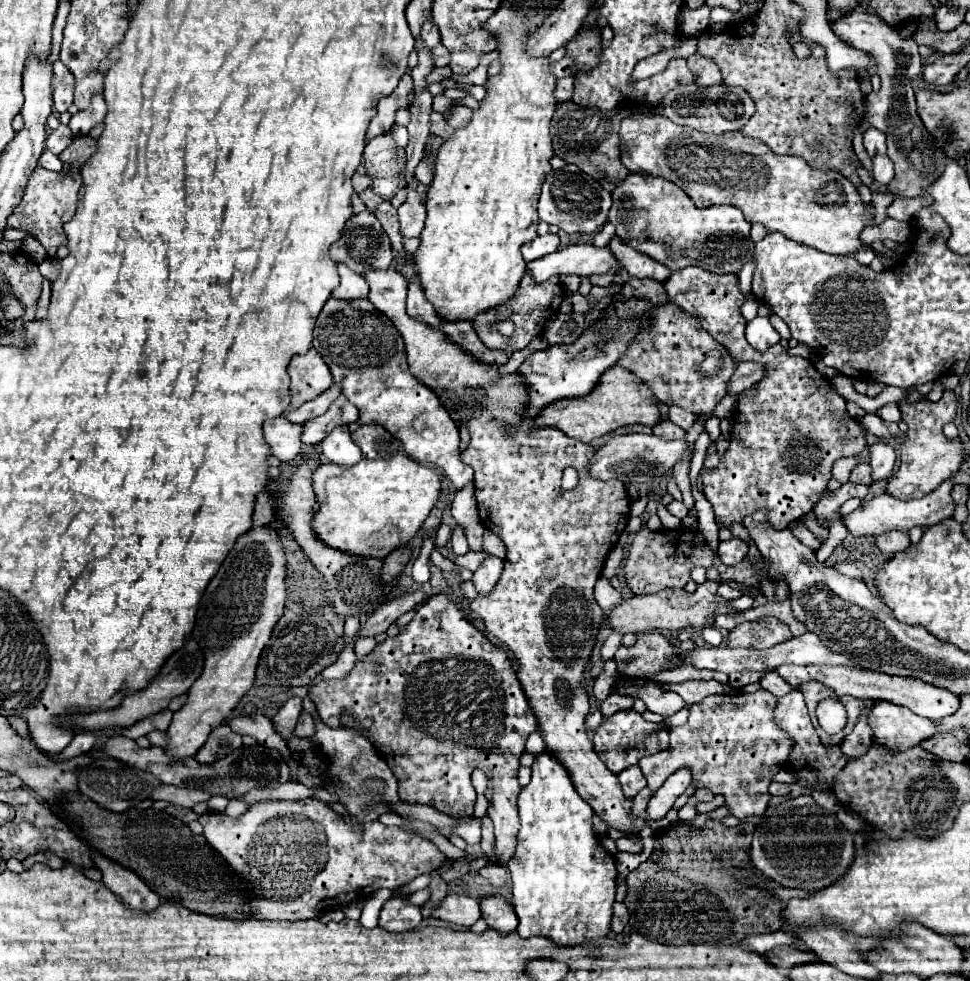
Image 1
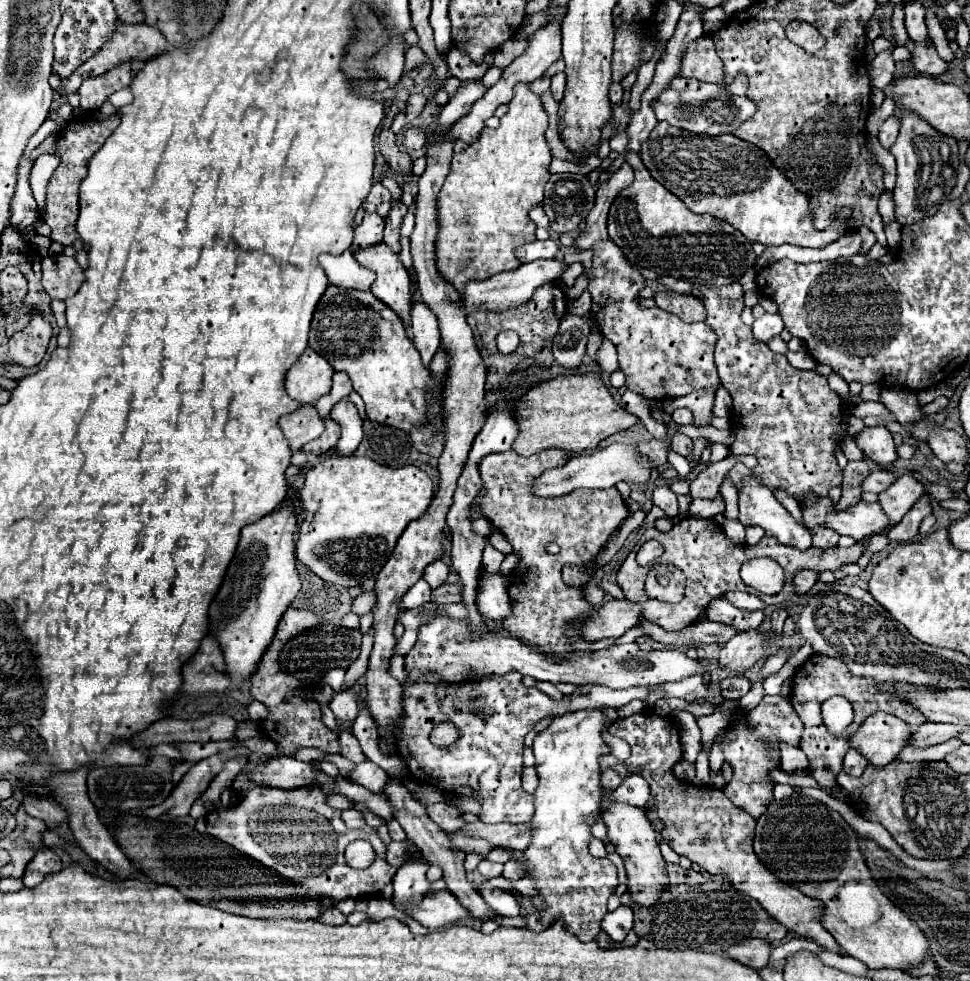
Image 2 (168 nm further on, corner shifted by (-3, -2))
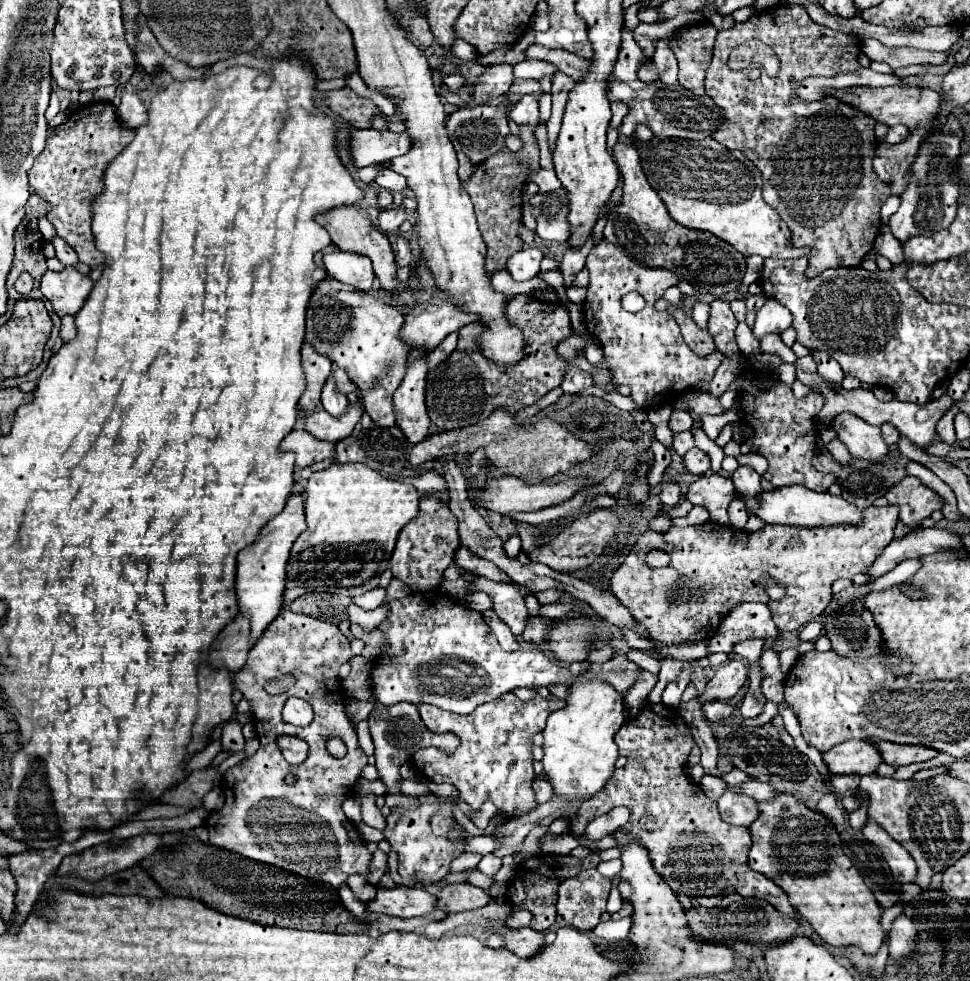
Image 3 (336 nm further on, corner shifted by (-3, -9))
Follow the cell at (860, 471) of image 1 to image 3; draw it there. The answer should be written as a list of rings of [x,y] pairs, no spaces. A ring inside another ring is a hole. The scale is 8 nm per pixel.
[[[917,477],[903,479],[899,485],[891,487],[885,493],[885,497],[891,505],[899,507],[899,519],[907,525],[921,523],[933,511],[941,509],[945,503],[935,491],[923,485]]]

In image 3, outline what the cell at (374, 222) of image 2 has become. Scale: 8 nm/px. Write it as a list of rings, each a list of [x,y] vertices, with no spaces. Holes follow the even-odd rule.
[[[393,207],[393,209],[385,209],[381,211],[379,219],[377,219],[377,227],[381,231],[387,231],[387,233],[397,233],[399,231],[399,225],[407,221],[407,213],[403,207]]]

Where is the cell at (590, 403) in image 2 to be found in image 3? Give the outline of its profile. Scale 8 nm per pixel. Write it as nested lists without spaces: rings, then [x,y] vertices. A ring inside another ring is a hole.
[[[495,409],[481,423],[469,425],[465,429],[457,429],[457,431],[439,431],[425,437],[421,443],[417,443],[411,449],[409,461],[413,465],[421,465],[427,461],[441,461],[445,457],[469,459],[469,455],[473,455],[473,451],[477,451],[479,447],[485,451],[489,463],[493,463],[497,471],[517,477],[525,483],[541,483],[561,471],[571,469],[573,465],[589,459],[595,453],[593,445],[571,435],[571,431],[565,429],[565,425],[559,425],[551,419],[543,419],[533,427],[521,427],[521,425],[515,425],[513,413]]]

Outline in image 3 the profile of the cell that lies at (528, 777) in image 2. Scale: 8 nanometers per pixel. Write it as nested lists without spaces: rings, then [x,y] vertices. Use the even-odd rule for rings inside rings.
[[[539,777],[533,781],[533,791],[535,791],[535,799],[537,799],[539,805],[541,805],[541,803],[547,803],[547,801],[553,797],[553,787],[551,787],[551,783],[547,783],[547,781],[539,779]]]

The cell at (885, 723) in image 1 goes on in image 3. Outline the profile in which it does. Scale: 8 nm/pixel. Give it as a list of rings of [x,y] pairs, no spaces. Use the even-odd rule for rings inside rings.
[[[845,741],[823,753],[823,763],[831,775],[871,775],[881,765],[881,755],[877,747],[869,741]]]

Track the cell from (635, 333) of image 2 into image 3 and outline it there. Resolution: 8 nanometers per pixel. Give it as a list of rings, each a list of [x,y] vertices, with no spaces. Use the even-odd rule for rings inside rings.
[[[607,239],[591,249],[587,257],[587,269],[591,273],[591,283],[583,303],[585,325],[589,335],[593,335],[603,349],[605,359],[599,369],[609,371],[615,387],[627,385],[633,401],[643,409],[649,409],[659,403],[671,403],[673,391],[683,393],[685,389],[697,387],[701,381],[713,379],[713,373],[723,361],[723,353],[715,351],[699,357],[683,341],[677,321],[667,311],[655,309],[655,301],[669,287],[679,283],[673,271],[633,263],[633,259],[629,259],[621,249],[613,247]],[[629,291],[637,291],[645,299],[645,307],[639,313],[621,309],[621,297]]]

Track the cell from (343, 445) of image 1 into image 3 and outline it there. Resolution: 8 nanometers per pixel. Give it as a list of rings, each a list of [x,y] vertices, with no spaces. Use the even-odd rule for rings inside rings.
[[[333,373],[329,375],[329,379],[327,379],[325,387],[323,387],[321,403],[323,403],[325,411],[327,411],[327,413],[331,413],[331,415],[335,415],[335,417],[337,417],[337,415],[341,415],[341,413],[347,409],[347,405],[349,405],[347,397],[345,397],[345,395],[341,395],[341,391],[337,391],[337,389],[335,389]]]

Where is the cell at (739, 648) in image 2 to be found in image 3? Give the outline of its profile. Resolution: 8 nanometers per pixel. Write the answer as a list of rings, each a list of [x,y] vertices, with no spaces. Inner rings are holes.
[[[729,661],[715,671],[713,679],[707,681],[705,691],[699,695],[699,703],[707,701],[729,701],[747,681],[747,667],[739,661]]]

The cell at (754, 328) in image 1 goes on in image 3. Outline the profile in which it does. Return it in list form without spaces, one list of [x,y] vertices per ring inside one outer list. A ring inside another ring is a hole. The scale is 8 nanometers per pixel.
[[[767,299],[765,305],[757,311],[757,321],[753,327],[755,337],[761,337],[765,333],[783,333],[787,327],[791,327],[791,313],[781,303]]]

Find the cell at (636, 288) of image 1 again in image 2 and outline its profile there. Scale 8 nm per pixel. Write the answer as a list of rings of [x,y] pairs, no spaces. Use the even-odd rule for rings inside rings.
[[[659,290],[653,296],[655,304],[667,312],[673,312],[685,322],[701,322],[705,318],[705,306],[701,298],[691,294],[677,294],[673,290]]]

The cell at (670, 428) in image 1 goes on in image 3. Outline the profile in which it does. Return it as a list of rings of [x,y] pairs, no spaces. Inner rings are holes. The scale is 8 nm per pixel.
[[[693,447],[691,451],[687,451],[687,455],[683,455],[683,465],[693,475],[703,475],[711,467],[709,455],[703,453],[703,451],[699,451],[697,447]]]

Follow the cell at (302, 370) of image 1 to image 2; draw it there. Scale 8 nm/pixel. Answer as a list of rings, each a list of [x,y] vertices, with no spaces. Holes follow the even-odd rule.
[[[307,348],[297,364],[287,372],[287,394],[299,404],[313,404],[329,392],[333,372],[335,370],[323,356]]]

